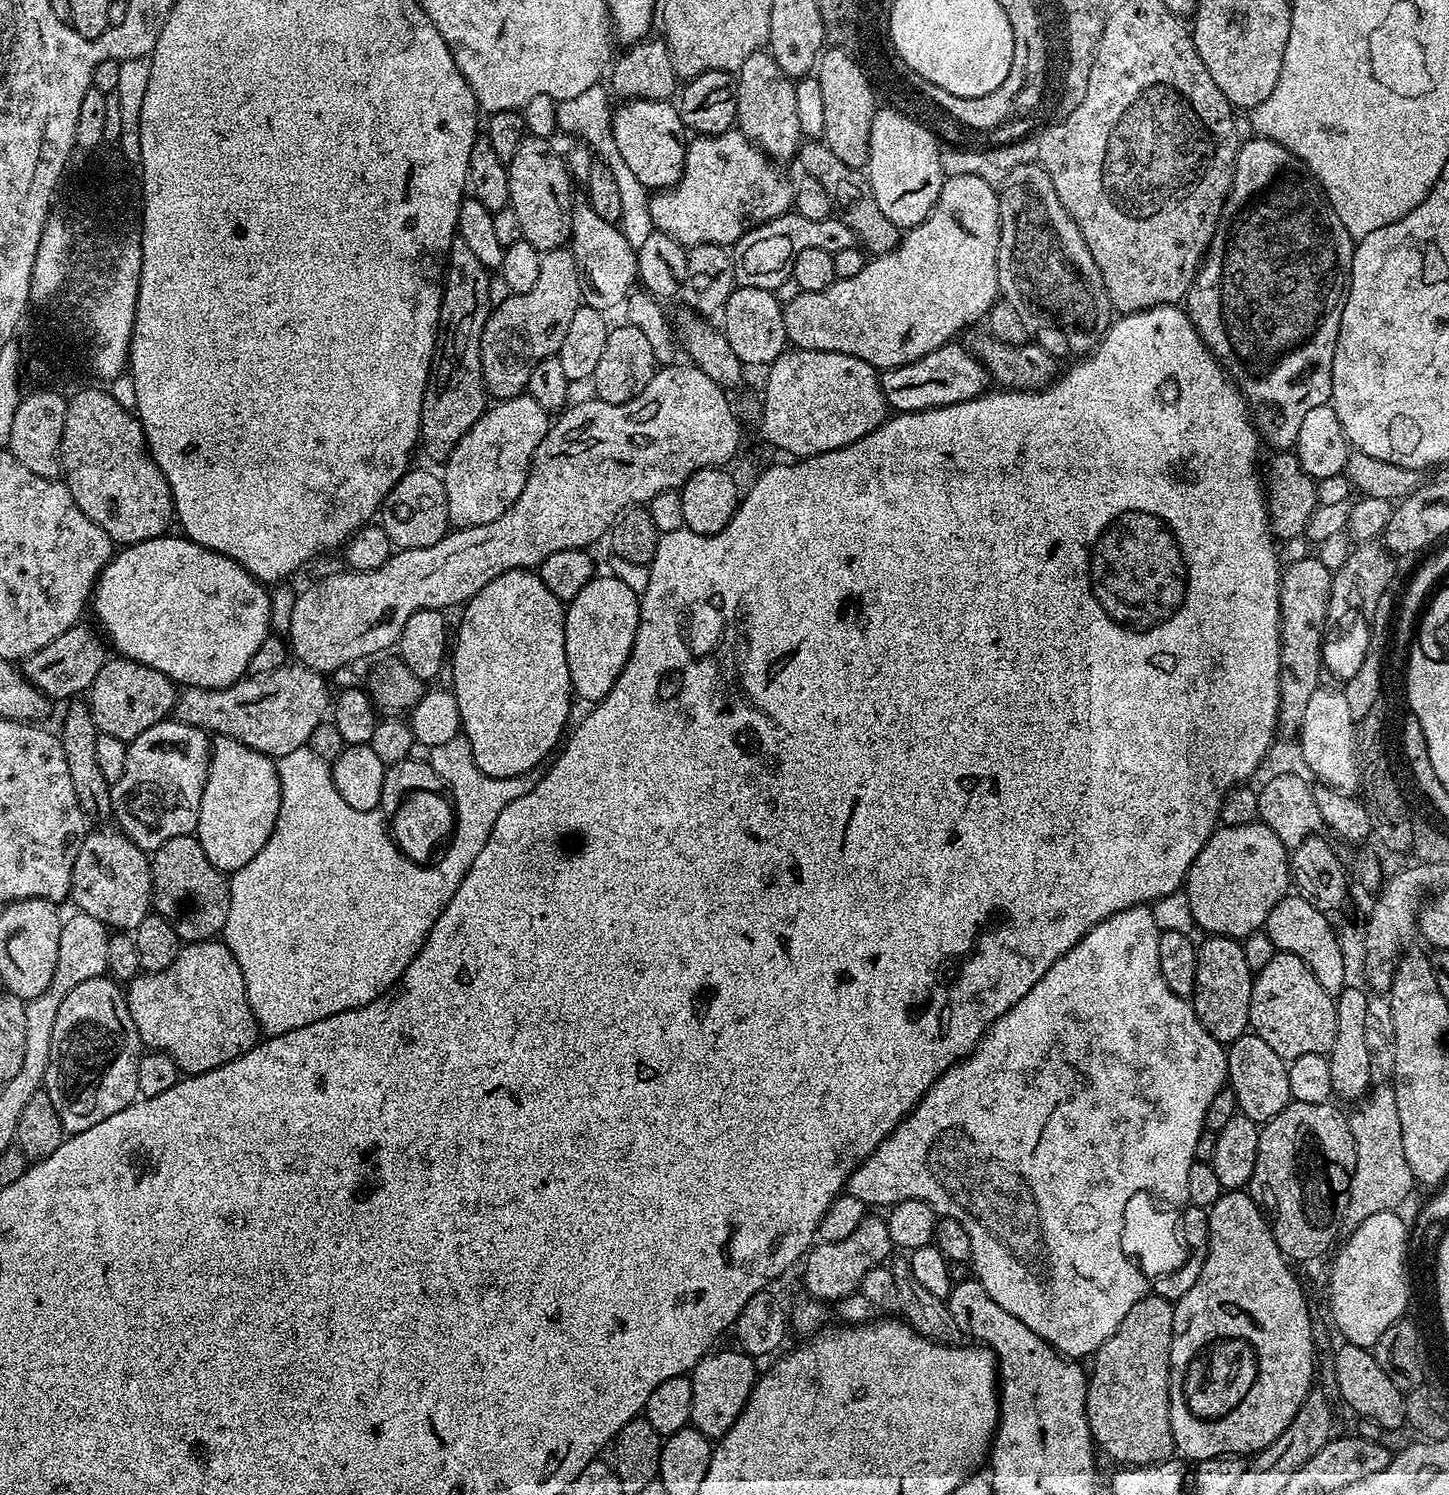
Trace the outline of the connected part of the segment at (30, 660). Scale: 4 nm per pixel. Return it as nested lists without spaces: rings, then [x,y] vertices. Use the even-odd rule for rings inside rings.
[[[84,622],[75,624],[70,630],[66,630],[66,634],[58,634],[58,638],[54,638],[54,642],[50,642],[50,646],[42,646],[42,650],[30,654],[22,662],[25,678],[39,692],[44,693],[53,701],[64,700],[63,702],[68,702],[79,697],[76,696],[79,692],[80,695],[87,693],[98,674],[98,670],[102,670],[104,661],[109,659],[110,652],[101,633],[95,627],[92,627],[93,629],[87,628],[86,624]]]

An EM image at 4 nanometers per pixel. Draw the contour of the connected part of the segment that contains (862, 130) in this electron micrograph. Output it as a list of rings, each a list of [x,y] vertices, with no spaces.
[[[825,47],[824,51],[820,53],[814,75],[818,86],[822,86],[822,103],[824,103],[826,121],[822,137],[824,143],[830,146],[830,150],[834,150],[834,155],[840,161],[846,162],[846,166],[863,169],[868,163],[870,154],[870,124],[874,122],[878,96],[868,96],[868,84],[864,84],[865,79],[860,72],[856,71],[855,64],[840,60],[838,53],[830,51],[829,47]]]

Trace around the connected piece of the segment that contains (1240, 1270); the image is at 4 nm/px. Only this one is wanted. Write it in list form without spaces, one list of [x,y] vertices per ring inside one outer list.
[[[1228,1190],[1220,1195],[1218,1202],[1214,1202],[1208,1209],[1208,1253],[1206,1254],[1206,1262],[1202,1266],[1202,1274],[1198,1274],[1198,1282],[1194,1282],[1194,1286],[1190,1286],[1187,1294],[1182,1294],[1180,1300],[1175,1301],[1172,1313],[1174,1314],[1174,1326],[1172,1327],[1172,1345],[1170,1346],[1170,1370],[1168,1371],[1168,1397],[1170,1398],[1170,1430],[1172,1431],[1172,1443],[1175,1451],[1181,1457],[1189,1456],[1192,1462],[1201,1460],[1209,1460],[1215,1456],[1236,1456],[1244,1454],[1240,1452],[1248,1452],[1247,1454],[1255,1454],[1260,1449],[1270,1446],[1270,1442],[1274,1442],[1278,1438],[1278,1434],[1282,1434],[1282,1430],[1286,1430],[1286,1426],[1290,1426],[1290,1422],[1294,1418],[1294,1414],[1298,1414],[1298,1406],[1302,1406],[1302,1402],[1306,1398],[1308,1392],[1314,1388],[1314,1364],[1312,1368],[1312,1352],[1314,1353],[1314,1345],[1312,1342],[1312,1317],[1313,1313],[1308,1312],[1308,1300],[1304,1297],[1304,1292],[1300,1289],[1300,1284],[1296,1281],[1296,1276],[1291,1272],[1289,1261],[1286,1259],[1280,1247],[1276,1245],[1276,1239],[1272,1237],[1272,1230],[1266,1216],[1263,1216],[1261,1205],[1252,1201],[1252,1197],[1244,1190]]]

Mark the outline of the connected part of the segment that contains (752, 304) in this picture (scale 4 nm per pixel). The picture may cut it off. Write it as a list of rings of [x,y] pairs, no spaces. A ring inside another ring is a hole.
[[[737,286],[722,309],[722,331],[730,342],[730,350],[738,354],[745,366],[769,366],[789,347],[784,310],[776,301],[775,291],[766,288],[741,288]]]

